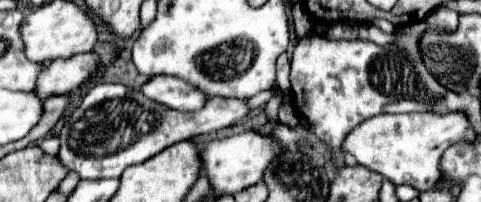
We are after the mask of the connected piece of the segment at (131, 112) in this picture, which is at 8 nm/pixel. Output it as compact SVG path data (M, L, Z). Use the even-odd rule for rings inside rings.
M104 83L90 89L64 123L56 157L68 171L78 173L80 179L118 179L126 167L144 163L178 141L190 141L198 135L236 125L248 117L250 111L244 99L210 97L202 111L182 113L150 101L130 87Z

